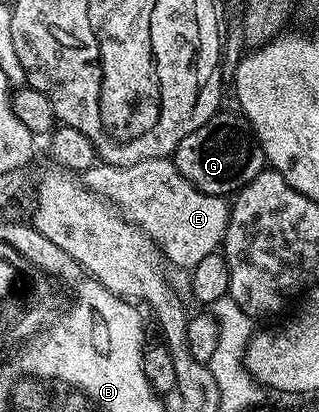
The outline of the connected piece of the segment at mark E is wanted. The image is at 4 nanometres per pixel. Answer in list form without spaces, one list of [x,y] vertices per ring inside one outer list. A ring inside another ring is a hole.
[[[151,158],[147,162],[135,162],[133,165],[115,166],[98,162],[92,164],[83,174],[83,179],[92,192],[114,204],[118,212],[143,229],[161,249],[164,259],[169,260],[177,270],[192,270],[206,256],[216,253],[222,247],[225,238],[225,227],[229,225],[230,201],[224,196],[212,196],[201,192],[173,165],[172,159]]]

